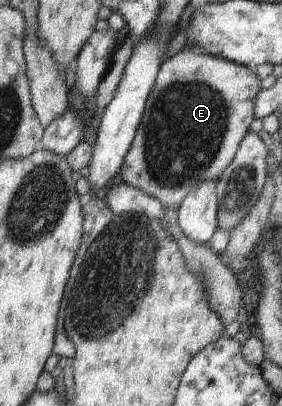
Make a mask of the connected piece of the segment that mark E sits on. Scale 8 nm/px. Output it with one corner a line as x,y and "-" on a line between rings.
183,49
160,66
148,96
132,145
125,155
117,179
156,198
163,206
176,208
186,194
204,180
216,180
230,165
242,138
255,119
254,104
261,79
245,65

